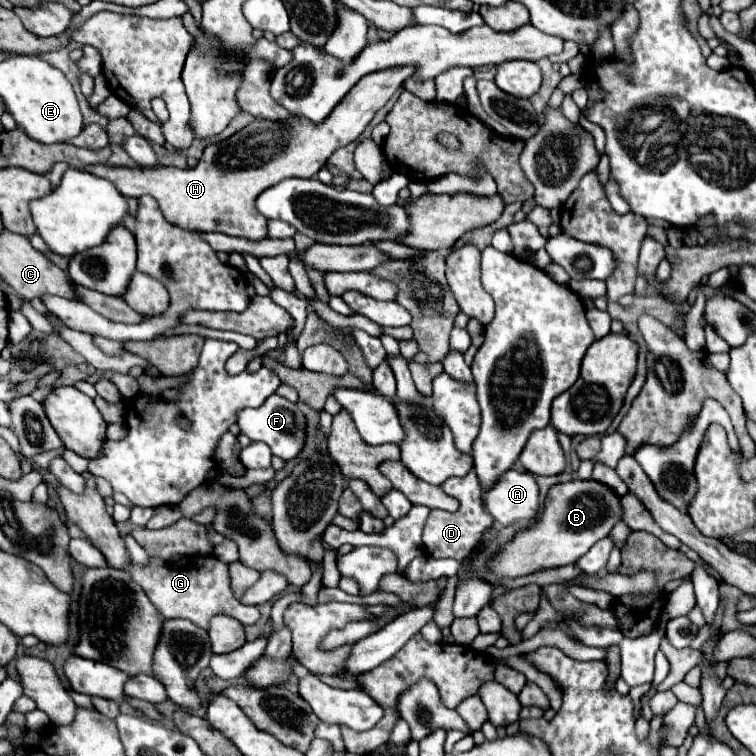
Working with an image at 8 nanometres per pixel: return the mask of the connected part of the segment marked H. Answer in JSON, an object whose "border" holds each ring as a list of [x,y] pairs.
{"border":[[[396,67],[364,75],[340,101],[340,107],[336,107],[336,111],[332,111],[332,115],[318,125],[308,123],[308,119],[300,119],[298,115],[292,115],[288,121],[254,119],[226,141],[206,145],[194,169],[174,169],[162,165],[156,169],[126,169],[98,165],[88,167],[86,171],[112,181],[124,197],[152,195],[158,201],[164,217],[184,229],[220,231],[252,241],[264,239],[268,219],[256,211],[256,197],[266,187],[272,187],[282,179],[314,177],[338,147],[358,139],[374,113],[386,105],[392,93],[410,75],[412,67]]]}

